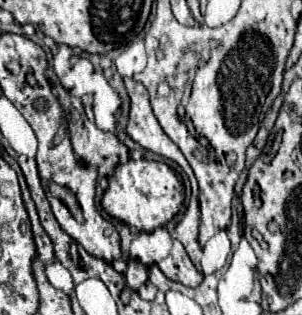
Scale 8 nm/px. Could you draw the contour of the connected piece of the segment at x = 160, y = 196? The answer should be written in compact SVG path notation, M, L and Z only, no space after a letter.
M128 160L118 166L114 176L108 180L108 190L102 198L102 208L136 228L138 232L152 232L158 226L166 226L180 210L184 202L184 186L178 180L176 172L166 162L156 160Z

